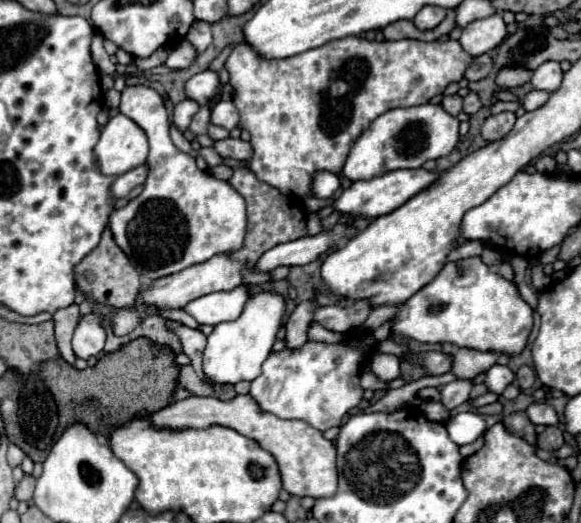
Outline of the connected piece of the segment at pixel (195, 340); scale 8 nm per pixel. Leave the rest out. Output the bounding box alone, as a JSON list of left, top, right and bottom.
[165,320,207,382]

